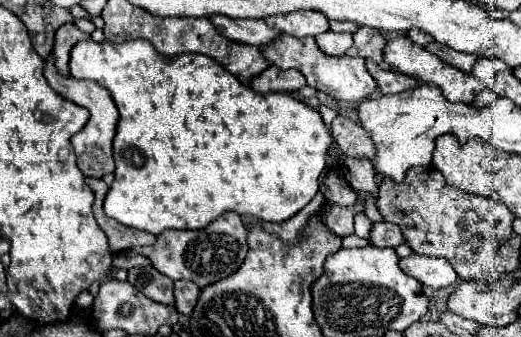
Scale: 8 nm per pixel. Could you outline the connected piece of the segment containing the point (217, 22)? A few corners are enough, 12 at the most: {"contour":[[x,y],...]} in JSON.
{"contour":[[210,16],[228,40],[264,46],[280,34],[264,20]]}

